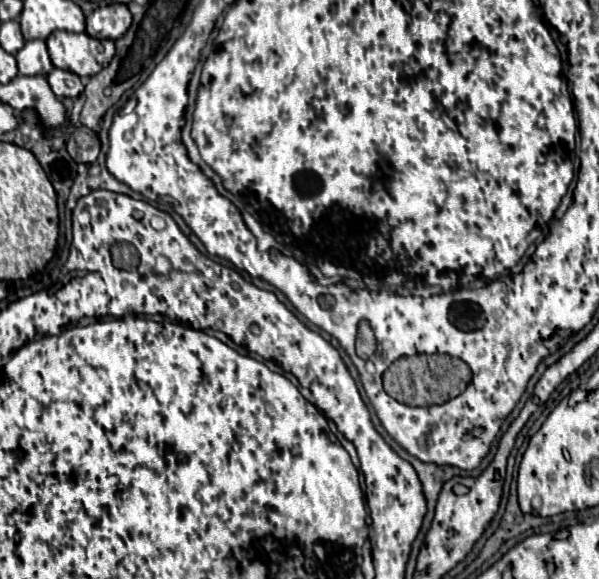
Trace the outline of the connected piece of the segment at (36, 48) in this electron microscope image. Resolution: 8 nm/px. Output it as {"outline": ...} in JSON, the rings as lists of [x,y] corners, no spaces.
{"outline":[[[26,41],[26,45],[16,53],[18,69],[22,75],[48,75],[54,65],[48,55],[44,41]]]}

